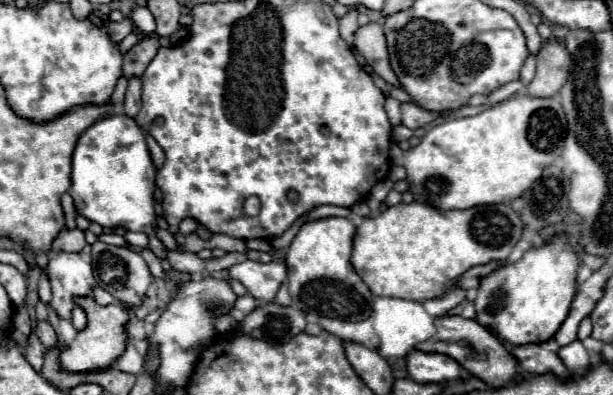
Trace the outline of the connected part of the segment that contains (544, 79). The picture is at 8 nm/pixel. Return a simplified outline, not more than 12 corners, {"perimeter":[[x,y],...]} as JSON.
{"perimeter":[[546,40],[528,84],[534,98],[550,98],[568,80],[572,58]]}

